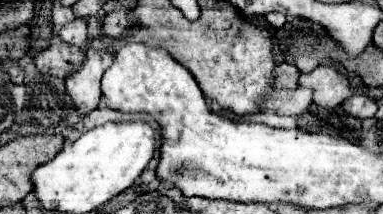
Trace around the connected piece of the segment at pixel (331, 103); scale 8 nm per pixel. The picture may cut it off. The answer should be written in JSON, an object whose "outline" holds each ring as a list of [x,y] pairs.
{"outline":[[[315,67],[311,73],[299,77],[299,87],[313,91],[313,103],[319,107],[337,107],[343,99],[353,95],[345,75],[337,73],[333,67]]]}

